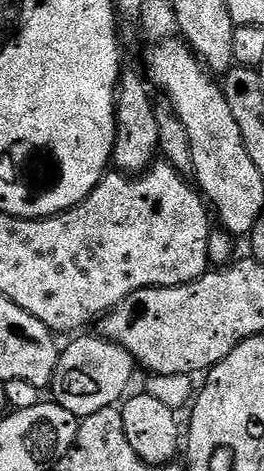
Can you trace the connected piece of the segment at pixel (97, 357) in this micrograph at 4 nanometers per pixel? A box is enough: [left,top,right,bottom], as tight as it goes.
[51,337,135,417]

